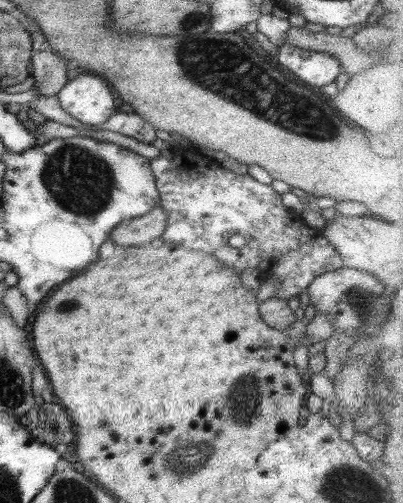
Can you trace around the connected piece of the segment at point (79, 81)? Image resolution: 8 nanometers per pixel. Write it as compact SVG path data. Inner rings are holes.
M79 74L68 80L57 98L65 112L90 126L107 122L119 104L110 84L95 74Z

